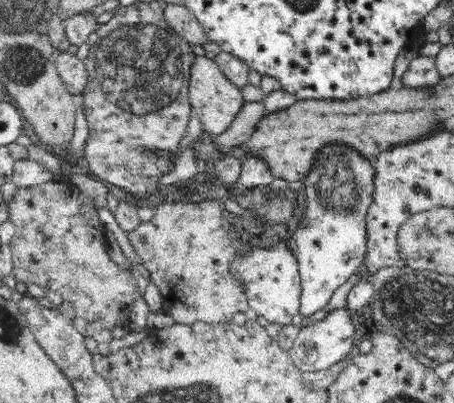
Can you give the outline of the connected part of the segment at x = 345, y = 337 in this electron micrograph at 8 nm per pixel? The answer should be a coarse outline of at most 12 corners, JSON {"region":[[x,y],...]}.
{"region":[[347,307],[302,328],[288,354],[302,372],[346,360],[356,324]]}

